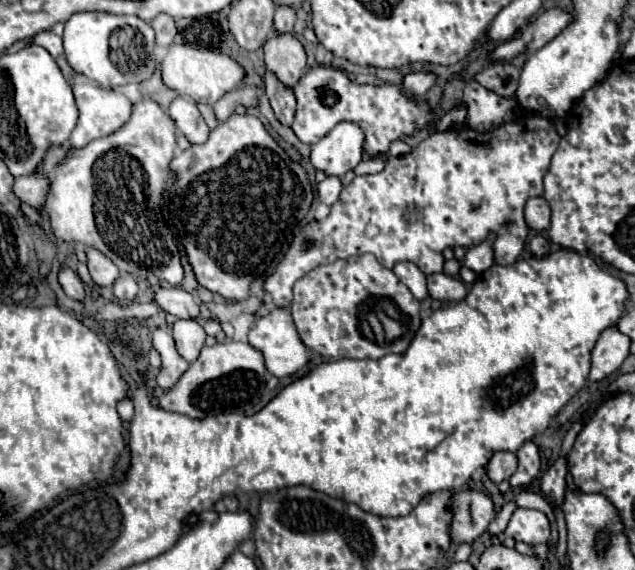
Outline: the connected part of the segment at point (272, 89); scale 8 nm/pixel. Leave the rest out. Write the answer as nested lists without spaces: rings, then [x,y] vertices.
[[[265,70],[265,92],[267,92],[267,98],[273,106],[279,122],[285,124],[285,126],[291,126],[293,114],[295,114],[295,94],[293,94],[293,90],[289,90],[283,82],[279,82],[273,72]]]

